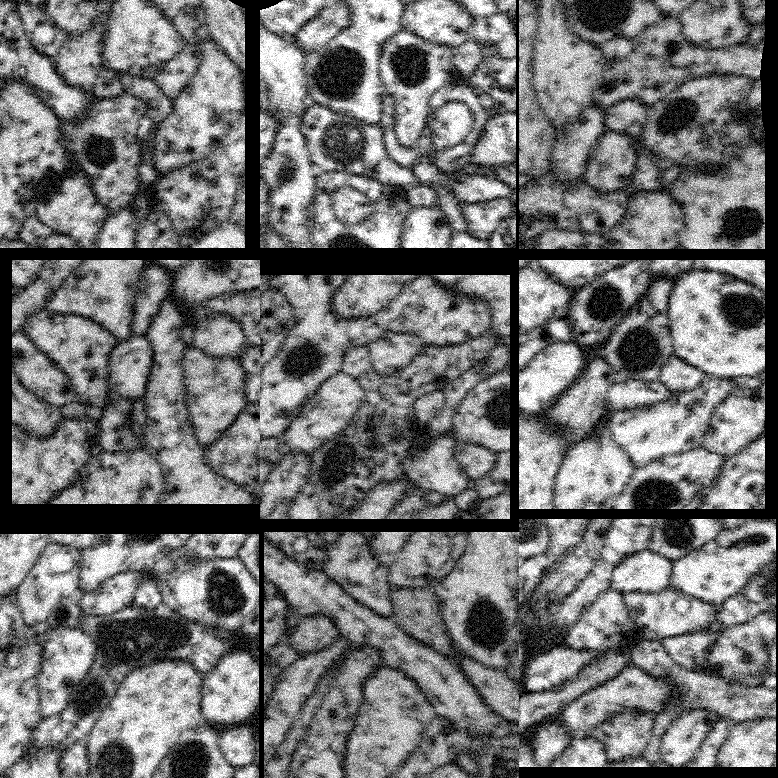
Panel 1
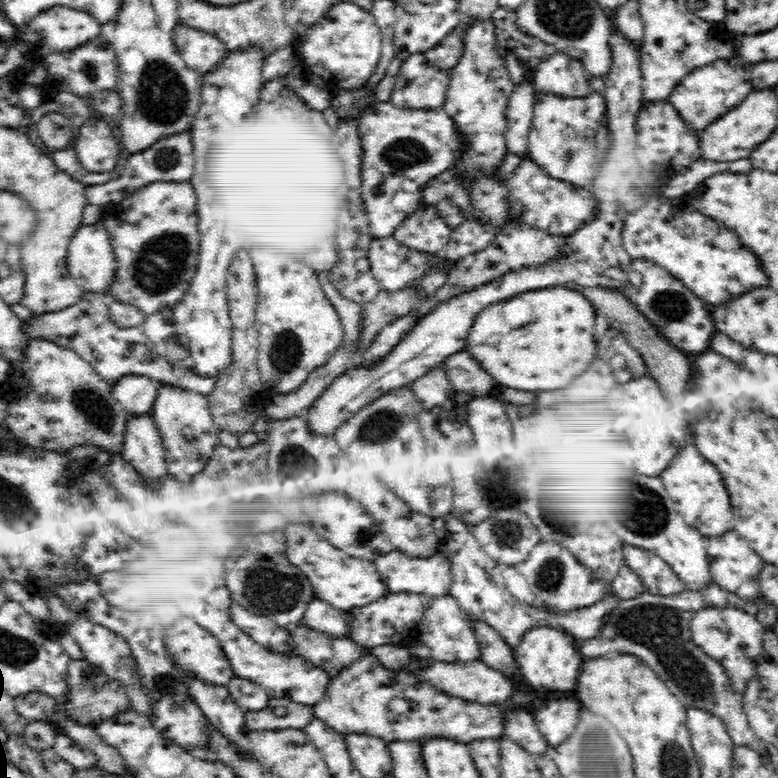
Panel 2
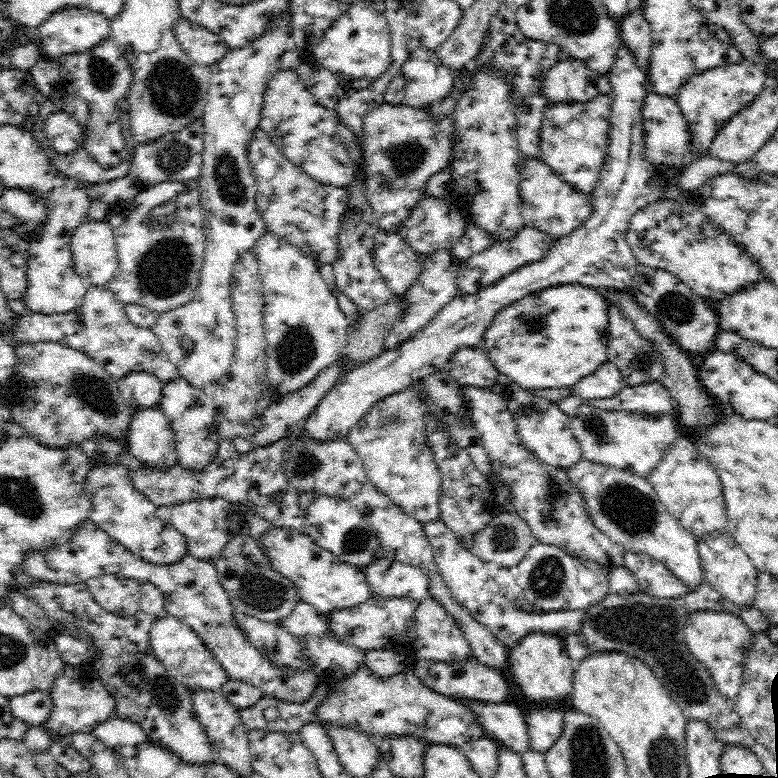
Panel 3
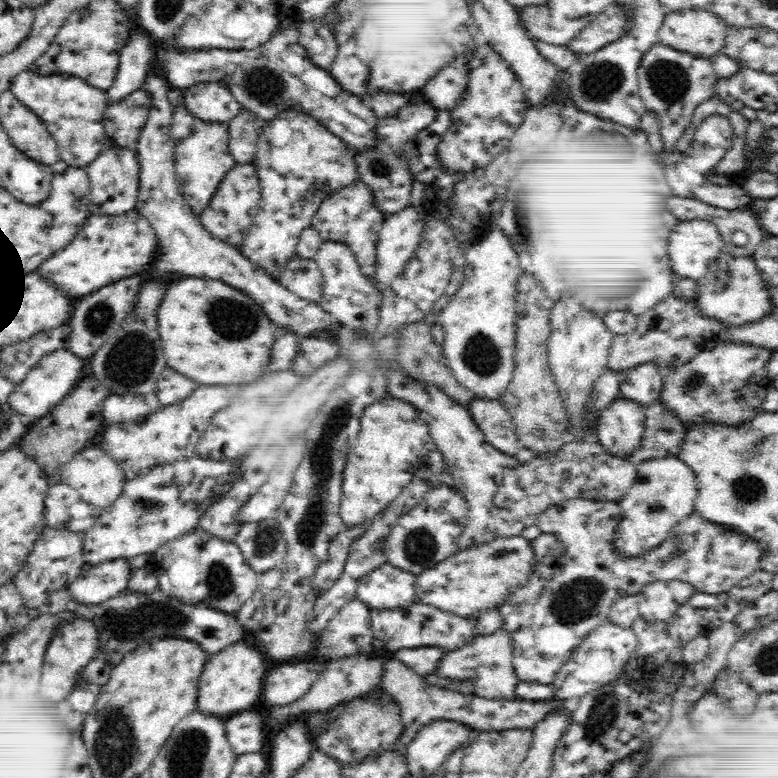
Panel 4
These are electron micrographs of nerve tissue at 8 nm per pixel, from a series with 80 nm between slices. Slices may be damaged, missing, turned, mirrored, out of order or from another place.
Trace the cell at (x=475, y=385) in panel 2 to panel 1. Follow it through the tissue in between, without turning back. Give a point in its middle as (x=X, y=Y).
(x=313, y=633)

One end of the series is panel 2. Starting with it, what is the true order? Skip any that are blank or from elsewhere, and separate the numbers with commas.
2, 3, 1, 4

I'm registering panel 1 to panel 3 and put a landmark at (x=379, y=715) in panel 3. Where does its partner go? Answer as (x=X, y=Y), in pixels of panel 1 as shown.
(x=655, y=704)

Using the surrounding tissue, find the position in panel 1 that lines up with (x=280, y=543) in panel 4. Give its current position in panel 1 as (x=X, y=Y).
(x=537, y=532)

